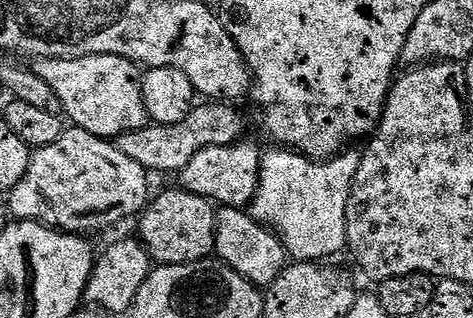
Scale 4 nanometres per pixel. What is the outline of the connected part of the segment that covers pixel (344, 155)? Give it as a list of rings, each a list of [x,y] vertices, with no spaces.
[[[272,147],[269,153],[265,152],[260,159],[260,174],[256,179],[256,193],[250,202],[250,213],[260,225],[274,231],[279,237],[281,244],[284,245],[284,250],[287,256],[296,263],[320,263],[323,262],[323,257],[332,257],[335,253],[344,253],[348,240],[346,239],[346,207],[348,206],[348,196],[352,190],[354,183],[354,175],[360,166],[361,154],[348,153],[349,151],[341,151],[334,157],[328,158],[327,161],[314,161],[311,157],[304,157],[302,154],[291,149],[283,147]]]

